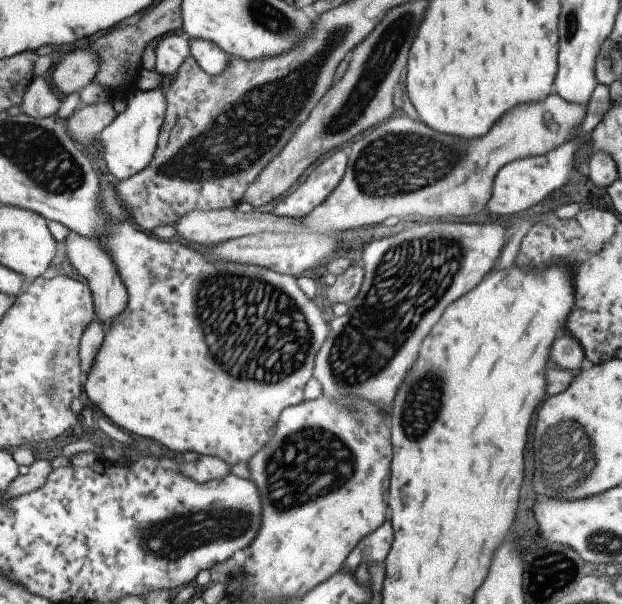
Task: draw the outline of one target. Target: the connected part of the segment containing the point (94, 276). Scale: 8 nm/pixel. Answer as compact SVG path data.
M67 231L68 233L62 243L66 257L72 268L86 280L93 300L94 318L105 328L126 308L127 290L120 280L114 264L112 264L112 258L108 256L108 250L104 250L104 246L100 246L100 242L94 242L92 238L84 238L80 234Z

